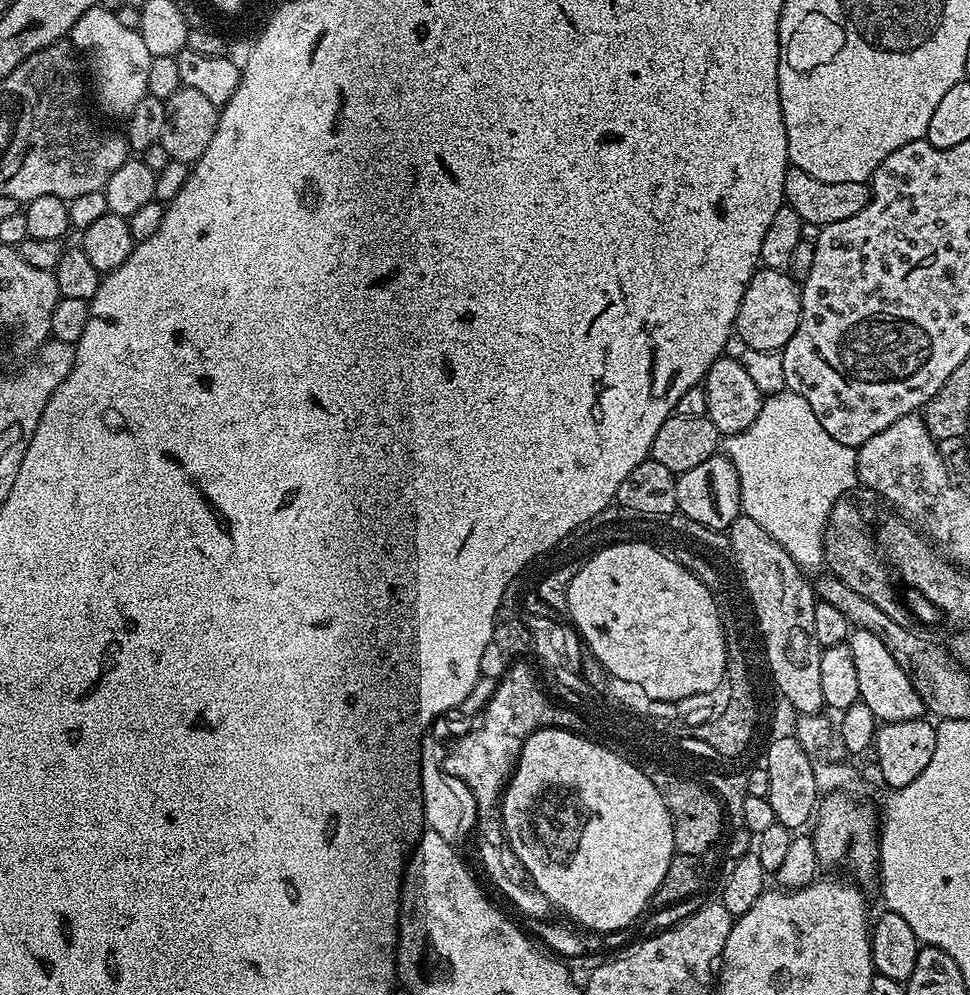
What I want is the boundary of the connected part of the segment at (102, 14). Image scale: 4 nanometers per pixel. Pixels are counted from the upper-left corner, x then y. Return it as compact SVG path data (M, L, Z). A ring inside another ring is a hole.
M97 6L86 10L86 14L82 14L78 22L74 22L70 43L86 61L91 87L92 84L96 87L97 102L112 116L129 116L134 106L138 106L138 102L142 102L142 98L148 95L146 78L150 75L150 62L153 57L150 50L146 50L146 42L142 42L140 31L130 26L122 26L116 14Z

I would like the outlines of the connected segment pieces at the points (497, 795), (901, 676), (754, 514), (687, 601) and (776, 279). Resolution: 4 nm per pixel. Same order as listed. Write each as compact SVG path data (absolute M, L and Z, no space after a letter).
M513 663L500 677L493 696L479 717L480 729L462 737L456 748L447 749L444 768L451 776L466 782L470 794L474 794L476 816L488 816L495 805L504 803L505 787L516 770L520 751L530 734L539 728L576 724L576 716L568 716L568 712L560 708L551 708L551 700L540 690L535 674L526 665Z
M857 627L851 633L847 645L854 654L854 670L858 670L860 700L866 706L870 706L870 710L874 710L877 721L885 724L910 722L921 719L925 715L926 709L918 690L914 690L902 666L894 662L894 654L886 650L882 638L870 634L870 630Z
M787 390L771 393L765 399L758 418L738 434L727 437L726 455L738 470L740 507L743 515L754 518L801 570L821 567L824 564L824 528L828 525L834 502L857 487L856 449L830 438L818 422L818 414L810 410L810 402Z
M607 546L601 547L600 556L592 556L588 561L584 560L580 565L578 574L575 574L573 580L570 581L568 590L568 606L566 612L567 615L572 615L572 619L570 620L574 625L576 632L579 633L579 639L586 645L588 652L590 650L594 655L596 655L597 662L600 663L606 671L608 671L607 675L609 677L617 676L626 682L638 682L638 686L644 687L646 691L653 691L654 693L658 693L660 696L689 696L692 691L703 690L703 688L709 687L710 682L713 681L714 676L718 674L718 670L720 669L721 656L723 653L723 648L721 647L720 624L716 622L715 613L710 612L710 602L702 594L700 584L696 584L690 578L686 578L686 574L678 574L677 568L666 568L666 560L652 560L652 552L611 552Z
M757 268L746 286L746 294L742 294L742 302L738 306L738 314L734 325L735 335L740 336L741 345L750 350L770 350L778 352L784 349L786 342L794 338L794 330L798 330L800 321L800 290L801 285L787 271L779 268Z

